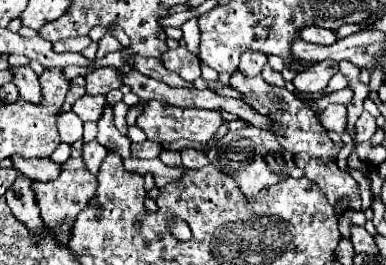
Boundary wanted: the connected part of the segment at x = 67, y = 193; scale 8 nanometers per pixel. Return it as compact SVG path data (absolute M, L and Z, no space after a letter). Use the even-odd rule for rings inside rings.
M70 157L64 163L62 173L56 177L56 181L48 181L48 183L32 181L32 185L34 185L34 193L36 193L36 201L38 201L38 207L40 207L42 221L46 223L46 227L52 227L56 231L56 235L62 243L68 243L76 215L90 203L90 199L96 193L96 185L98 185L96 177L86 169L86 165L80 157L78 159Z

